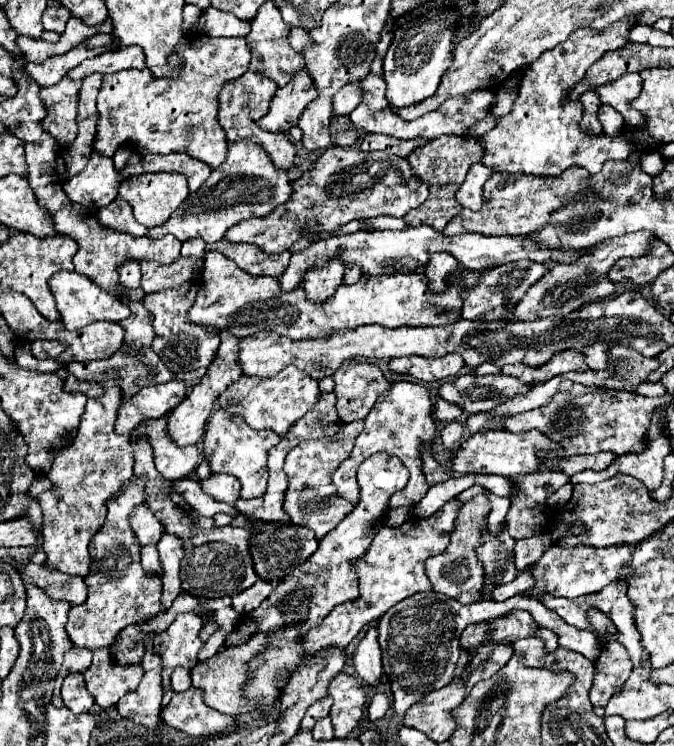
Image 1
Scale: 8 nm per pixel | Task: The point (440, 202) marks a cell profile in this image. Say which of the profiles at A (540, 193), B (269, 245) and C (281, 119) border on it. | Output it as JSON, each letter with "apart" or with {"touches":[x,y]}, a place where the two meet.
{"A":{"touches":[450,219]},"B":{"touches":[410,166]},"C":"apart"}

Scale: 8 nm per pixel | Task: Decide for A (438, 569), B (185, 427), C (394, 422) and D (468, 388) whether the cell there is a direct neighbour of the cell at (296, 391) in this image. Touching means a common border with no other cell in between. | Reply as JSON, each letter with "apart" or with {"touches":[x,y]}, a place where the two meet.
{"A":"apart","B":{"touches":[226,389]},"C":"apart","D":"apart"}

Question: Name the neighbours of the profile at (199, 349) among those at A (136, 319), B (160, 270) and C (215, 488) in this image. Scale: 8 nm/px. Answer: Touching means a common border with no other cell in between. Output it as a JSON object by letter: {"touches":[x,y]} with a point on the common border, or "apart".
{"A":{"touches":[152,321]},"B":{"touches":[170,288]},"C":"apart"}

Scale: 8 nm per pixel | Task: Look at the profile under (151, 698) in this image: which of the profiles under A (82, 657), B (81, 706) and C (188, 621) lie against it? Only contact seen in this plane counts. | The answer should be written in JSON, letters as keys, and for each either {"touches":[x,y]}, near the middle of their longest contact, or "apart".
{"A":"apart","B":"apart","C":{"touches":[157,654]}}

